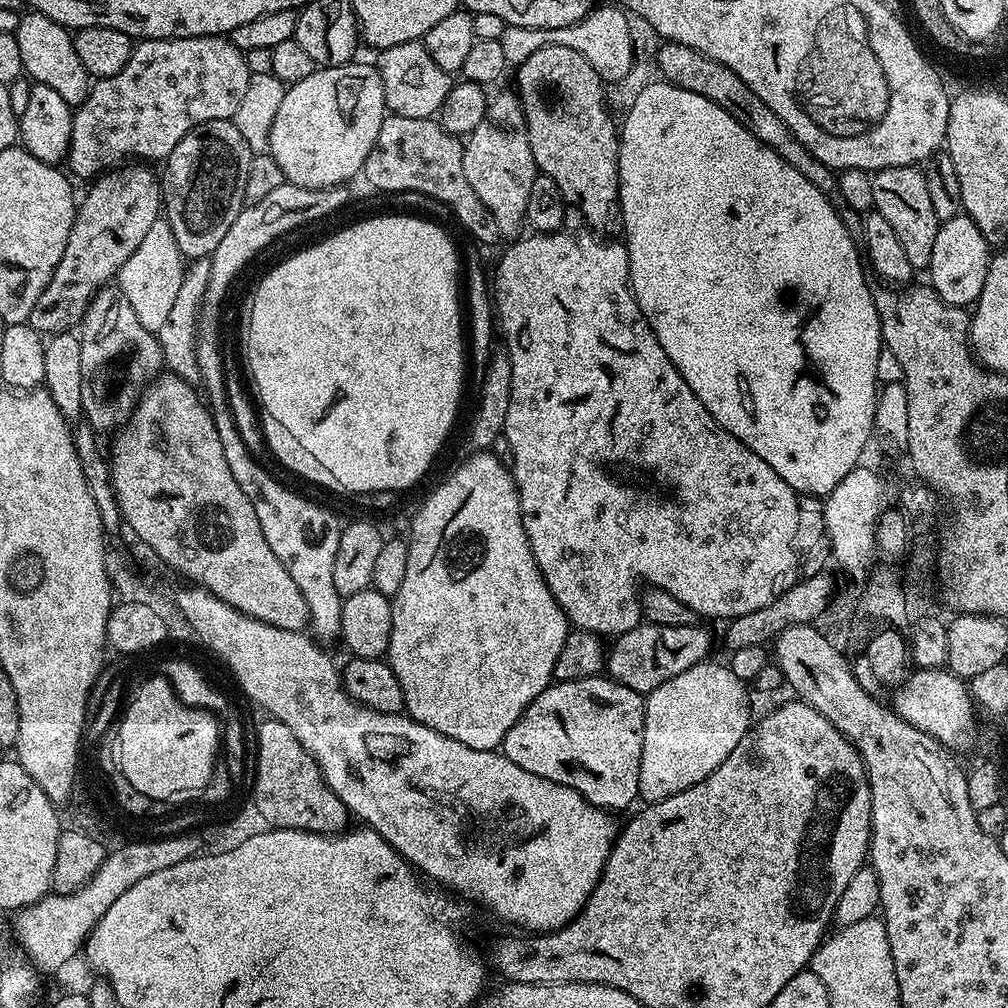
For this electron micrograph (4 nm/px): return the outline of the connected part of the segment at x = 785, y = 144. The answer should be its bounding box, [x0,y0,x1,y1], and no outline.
[656,42,838,194]

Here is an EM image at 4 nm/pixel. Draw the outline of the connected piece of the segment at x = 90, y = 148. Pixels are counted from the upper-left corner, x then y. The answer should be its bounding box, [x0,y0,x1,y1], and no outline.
[66,36,249,178]

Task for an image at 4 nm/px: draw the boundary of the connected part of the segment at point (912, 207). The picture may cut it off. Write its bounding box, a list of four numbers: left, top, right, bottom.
[872,164,942,270]

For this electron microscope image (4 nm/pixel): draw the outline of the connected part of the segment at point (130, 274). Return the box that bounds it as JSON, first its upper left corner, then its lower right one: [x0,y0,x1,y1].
[118,218,186,333]

